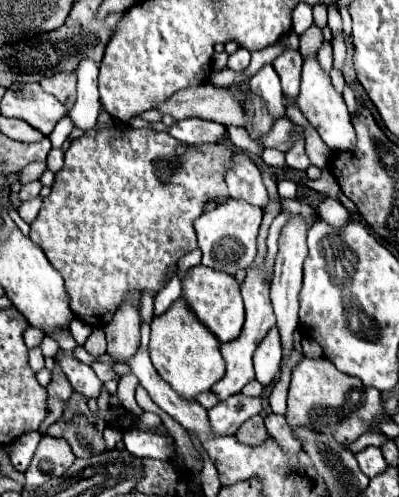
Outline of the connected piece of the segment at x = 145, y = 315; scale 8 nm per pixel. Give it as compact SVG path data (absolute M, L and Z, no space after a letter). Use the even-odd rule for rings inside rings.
M144 292L140 310L142 310L142 322L148 322L152 318L152 312L154 312L154 294L152 292Z

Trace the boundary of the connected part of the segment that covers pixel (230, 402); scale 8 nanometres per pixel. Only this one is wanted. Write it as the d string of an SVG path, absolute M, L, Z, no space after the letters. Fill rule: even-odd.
M242 394L230 396L228 400L218 402L208 410L208 420L214 436L232 436L242 422L260 414L262 404L260 398L246 398Z

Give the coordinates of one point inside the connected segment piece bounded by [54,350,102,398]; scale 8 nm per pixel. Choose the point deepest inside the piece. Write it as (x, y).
(81, 376)

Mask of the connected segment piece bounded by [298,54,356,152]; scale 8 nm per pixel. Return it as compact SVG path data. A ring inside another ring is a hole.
M306 56L304 58L304 72L302 72L302 90L298 96L298 106L302 110L302 114L306 116L306 120L318 130L320 138L324 140L324 144L334 150L334 152L342 152L342 150L350 150L356 144L356 134L354 134L354 126L350 122L350 114L346 108L346 102L342 98L342 94L336 92L336 88L332 86L330 74L324 72L324 68L318 62L318 56Z

